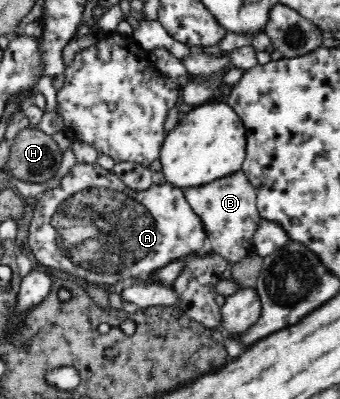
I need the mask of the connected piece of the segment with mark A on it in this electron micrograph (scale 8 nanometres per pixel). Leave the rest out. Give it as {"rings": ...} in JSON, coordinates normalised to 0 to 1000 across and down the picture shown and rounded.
{"rings":[[[282,406],[274,411],[224,409],[176,451],[171,469],[141,474],[115,489],[115,501],[103,511],[100,524],[85,524],[85,534],[94,539],[94,554],[85,566],[85,609],[91,632],[109,647],[109,657],[124,669],[135,667],[138,672],[156,672],[156,677],[174,677],[174,682],[215,687],[215,697],[244,697],[259,712],[285,712],[291,707],[297,712],[338,712],[350,702],[382,709],[388,702],[438,689],[521,652],[544,652],[559,639],[603,629],[615,619],[612,581],[606,579],[600,556],[568,526],[568,519],[559,516],[541,474],[526,474],[503,459],[488,456],[471,464],[450,461],[429,479],[394,479],[368,461],[365,451],[356,451],[353,441],[344,441],[335,426],[312,426]]]}

